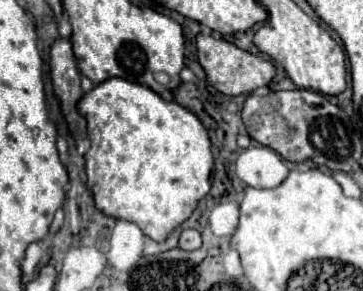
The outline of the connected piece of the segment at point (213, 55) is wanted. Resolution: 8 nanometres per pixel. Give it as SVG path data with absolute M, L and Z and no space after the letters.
M197 36L197 56L199 56L199 64L203 66L207 80L211 82L213 88L217 88L223 94L229 96L237 96L237 94L249 94L261 86L267 86L273 76L275 76L275 66L261 58L255 56L251 52L245 52L241 48L237 48L235 44L223 40L223 38L215 38L215 36Z

